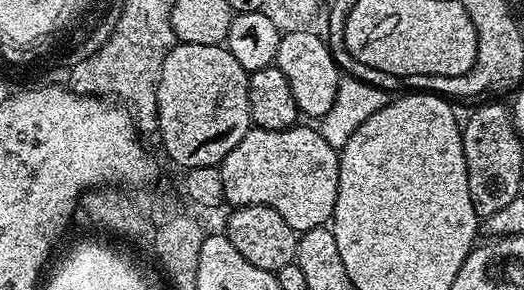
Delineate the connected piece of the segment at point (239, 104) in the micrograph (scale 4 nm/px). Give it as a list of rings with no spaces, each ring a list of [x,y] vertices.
[[[179,42],[171,49],[169,56],[165,56],[165,64],[161,64],[159,83],[157,84],[157,116],[159,117],[157,137],[163,141],[163,150],[177,165],[183,166],[184,171],[202,166],[218,167],[219,163],[225,160],[225,156],[229,156],[229,152],[233,152],[233,148],[237,148],[237,144],[241,144],[241,136],[245,136],[253,129],[251,109],[249,108],[249,72],[245,68],[241,68],[241,64],[237,64],[237,60],[233,60],[233,56],[227,51],[226,45]]]

